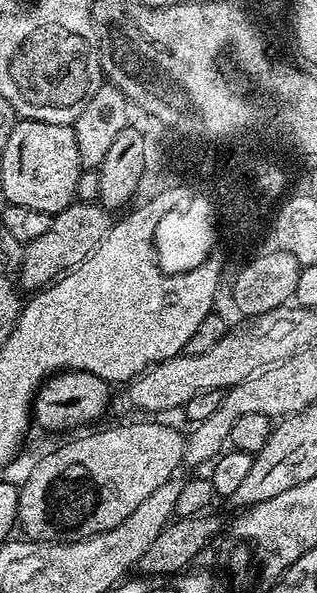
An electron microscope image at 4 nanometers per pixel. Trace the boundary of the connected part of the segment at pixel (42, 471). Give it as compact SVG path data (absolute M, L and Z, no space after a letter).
M139 419L143 421L131 421L128 425L111 425L108 429L99 429L96 433L87 433L84 437L75 437L64 445L56 447L52 453L47 453L27 473L27 478L19 485L19 506L17 507L17 529L26 540L29 541L80 541L86 537L92 537L98 533L109 531L109 527L117 527L121 519L125 519L137 509L142 500L153 495L157 487L161 487L170 477L176 476L177 469L183 455L184 434L178 433L171 425L162 425L159 419Z

